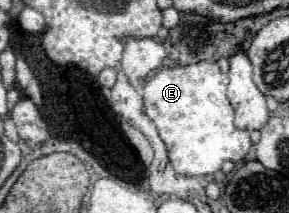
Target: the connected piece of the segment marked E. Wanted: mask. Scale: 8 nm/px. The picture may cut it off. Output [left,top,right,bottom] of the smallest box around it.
[143,61,251,177]

